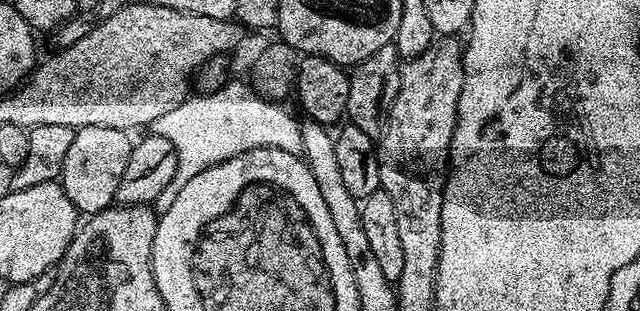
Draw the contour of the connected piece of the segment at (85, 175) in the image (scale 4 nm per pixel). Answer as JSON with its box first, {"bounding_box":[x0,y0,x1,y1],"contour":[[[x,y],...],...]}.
{"bounding_box":[59,126,135,215],"contour":[[[78,126],[74,129],[59,181],[78,215],[98,214],[117,202],[119,180],[123,180],[123,171],[127,168],[127,160],[131,160],[135,145],[134,139],[129,138],[132,137],[119,128]]]}

